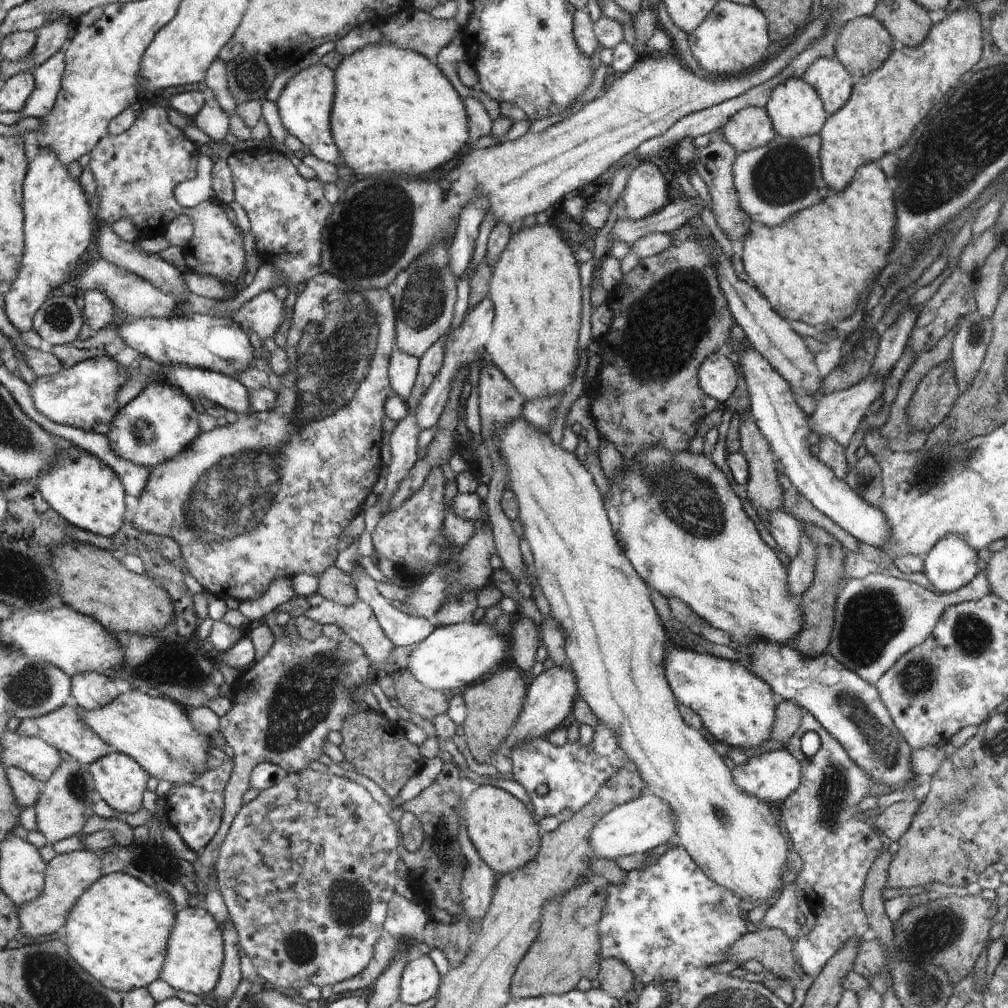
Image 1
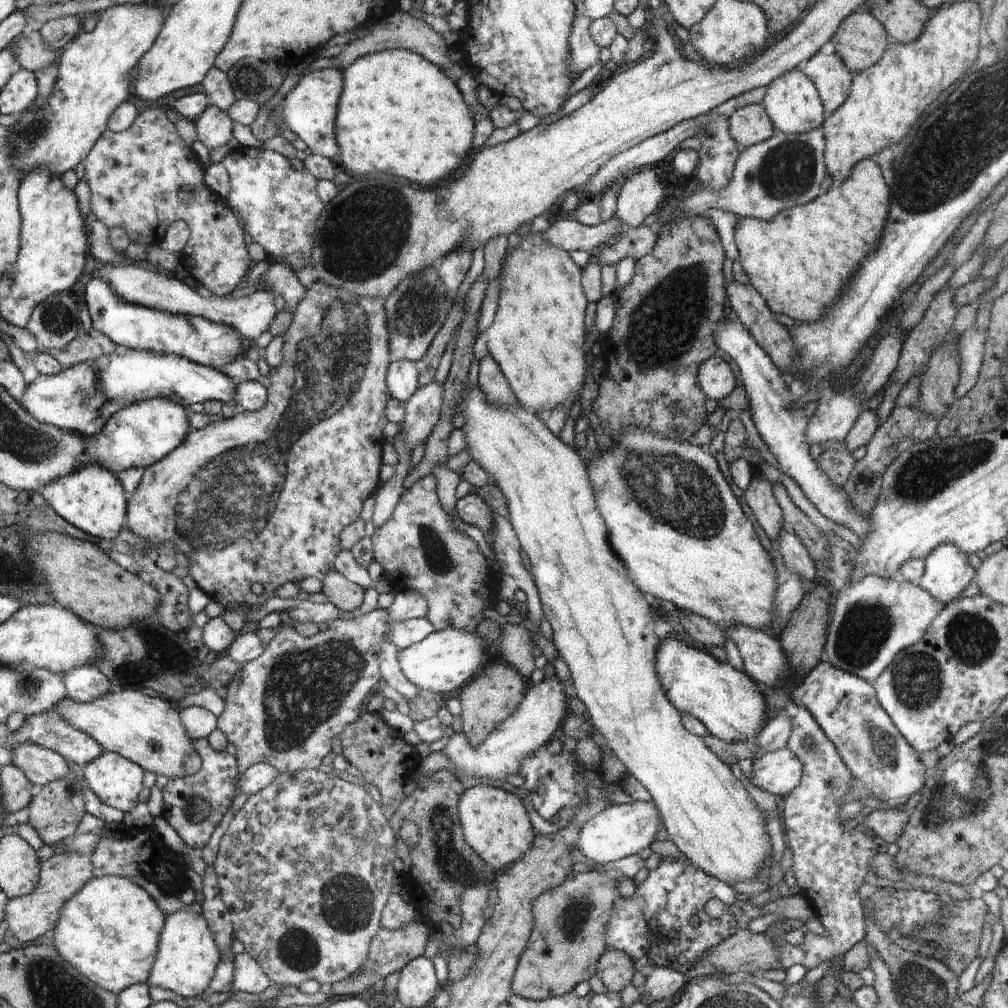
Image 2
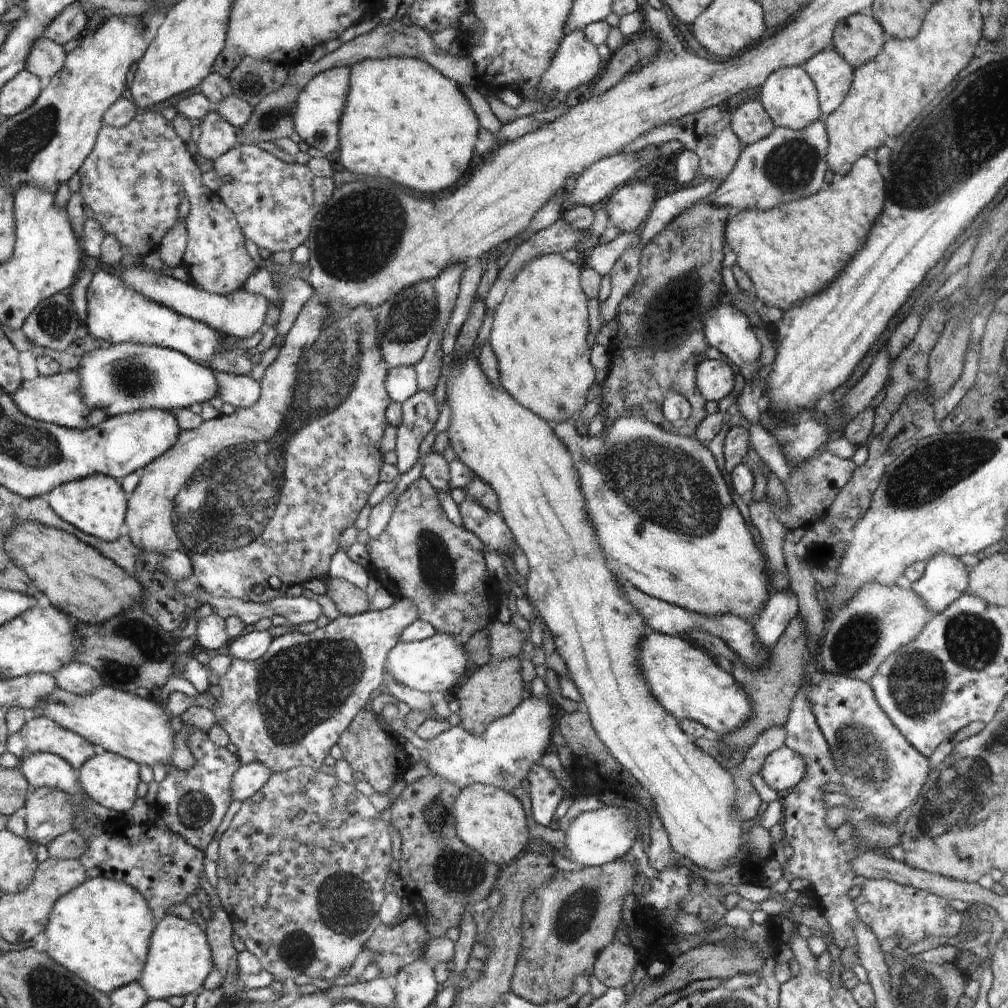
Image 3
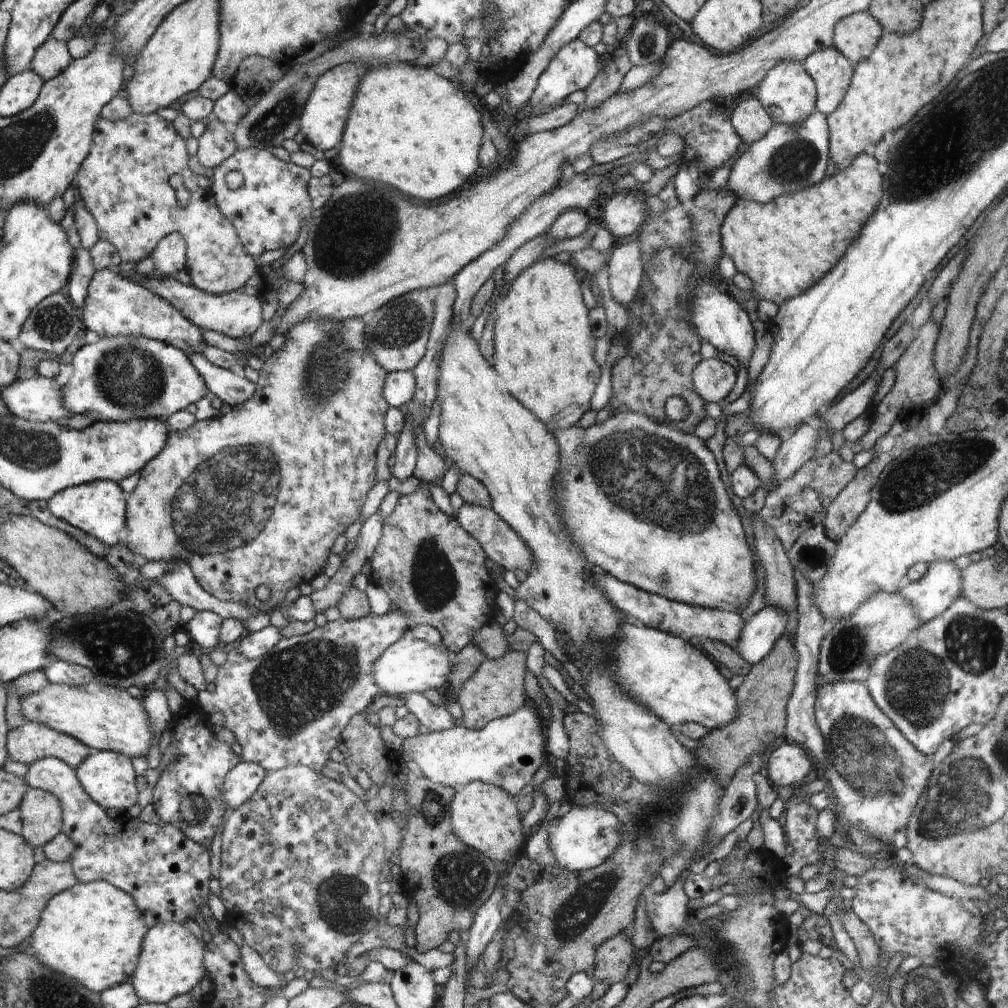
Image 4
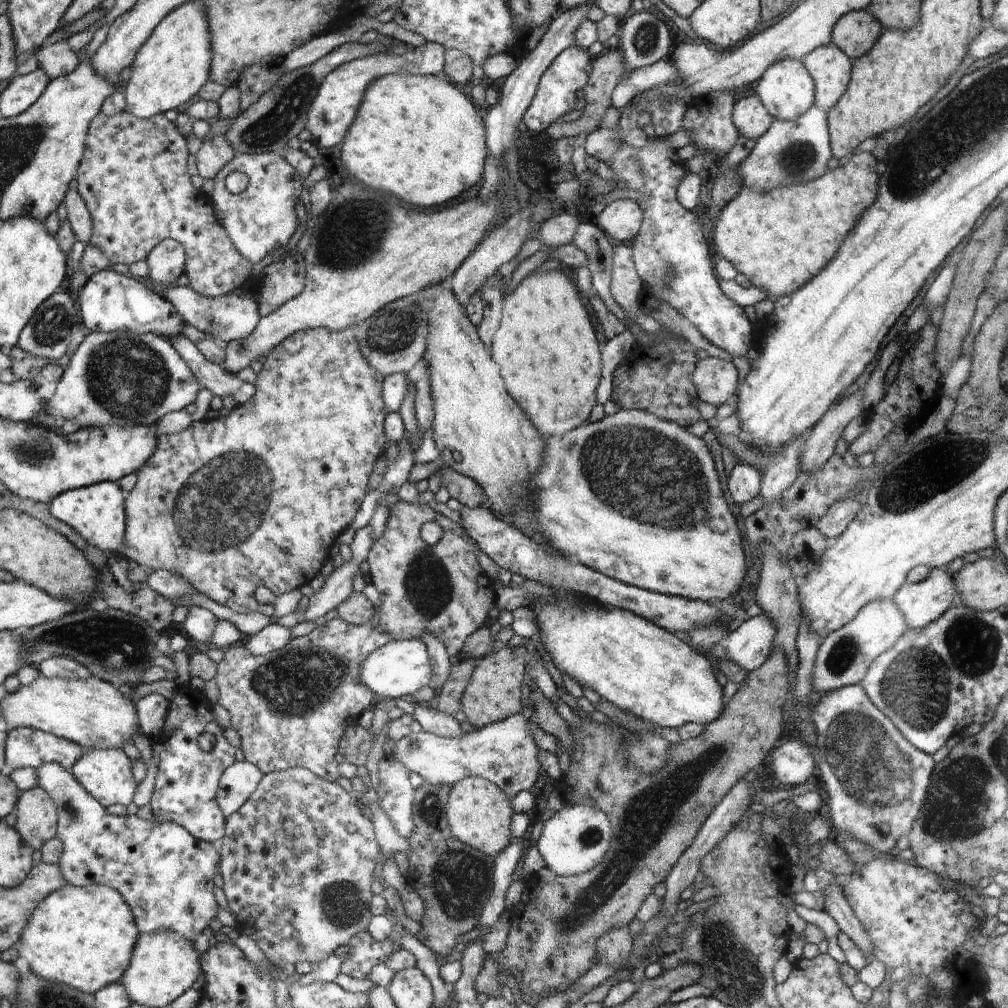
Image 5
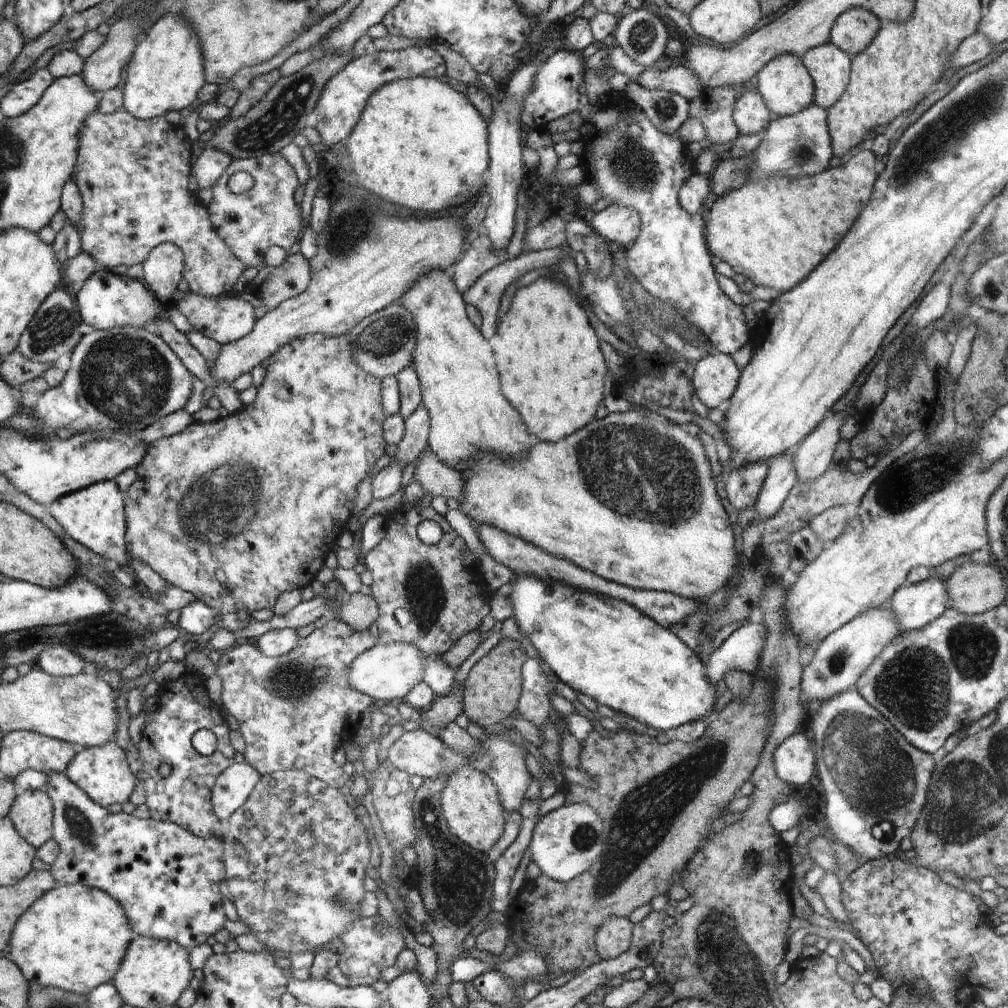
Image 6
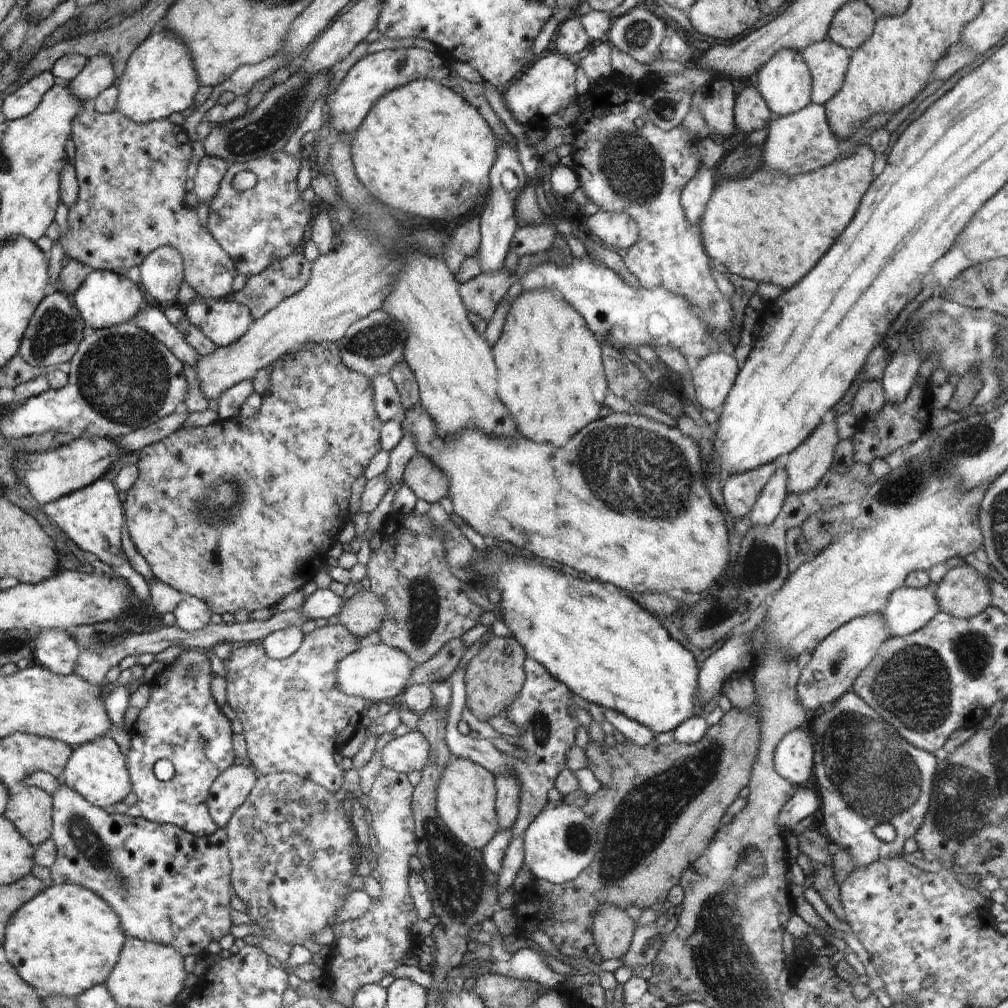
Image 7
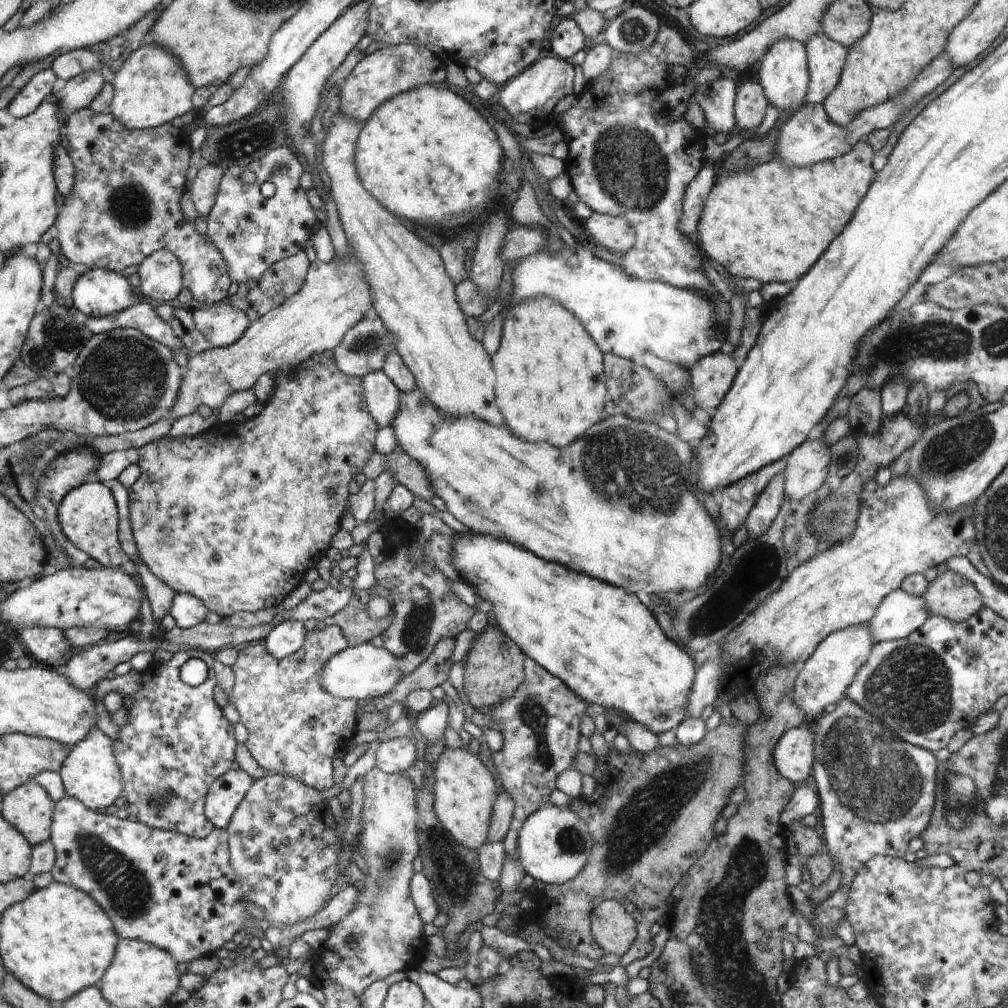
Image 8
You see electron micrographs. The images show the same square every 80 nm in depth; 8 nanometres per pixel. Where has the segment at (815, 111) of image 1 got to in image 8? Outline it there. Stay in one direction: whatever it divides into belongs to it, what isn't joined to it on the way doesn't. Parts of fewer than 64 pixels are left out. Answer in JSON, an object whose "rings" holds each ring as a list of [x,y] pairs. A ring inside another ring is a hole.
{"rings":[[[782,39],[773,44],[760,62],[758,82],[769,104],[776,106],[779,112],[797,111],[806,104],[810,77],[805,45],[794,39]]]}

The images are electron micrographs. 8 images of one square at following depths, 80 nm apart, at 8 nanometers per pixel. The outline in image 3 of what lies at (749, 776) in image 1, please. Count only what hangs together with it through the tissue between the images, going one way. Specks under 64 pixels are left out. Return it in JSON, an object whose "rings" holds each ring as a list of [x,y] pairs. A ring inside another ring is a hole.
{"rings":[[[783,745],[767,757],[759,774],[772,790],[784,792],[794,789],[804,779],[806,764],[798,752]]]}

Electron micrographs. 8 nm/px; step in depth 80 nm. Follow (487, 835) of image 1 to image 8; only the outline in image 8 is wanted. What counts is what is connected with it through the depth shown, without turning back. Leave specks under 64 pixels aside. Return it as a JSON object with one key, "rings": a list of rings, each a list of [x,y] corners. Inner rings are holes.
{"rings":[[[444,746],[435,766],[433,809],[442,826],[469,849],[478,848],[489,838],[492,804],[496,800],[496,782],[490,770],[474,753]]]}

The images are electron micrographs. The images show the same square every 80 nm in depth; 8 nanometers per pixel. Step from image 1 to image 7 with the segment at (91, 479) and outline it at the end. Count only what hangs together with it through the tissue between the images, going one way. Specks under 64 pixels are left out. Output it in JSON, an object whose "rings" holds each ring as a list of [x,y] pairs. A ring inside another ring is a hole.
{"rings":[[[108,478],[98,479],[95,483],[81,488],[70,495],[63,496],[62,499],[55,500],[54,503],[46,503],[43,506],[44,514],[48,515],[51,521],[59,525],[59,530],[64,533],[74,544],[79,546],[84,552],[90,552],[98,556],[99,560],[113,567],[113,571],[125,579],[130,585],[132,592],[136,594],[136,600],[140,604],[145,604],[148,610],[149,586],[133,568],[131,561],[126,558],[123,546],[120,546],[120,538],[123,538],[122,528],[124,528],[124,515],[116,486]]]}

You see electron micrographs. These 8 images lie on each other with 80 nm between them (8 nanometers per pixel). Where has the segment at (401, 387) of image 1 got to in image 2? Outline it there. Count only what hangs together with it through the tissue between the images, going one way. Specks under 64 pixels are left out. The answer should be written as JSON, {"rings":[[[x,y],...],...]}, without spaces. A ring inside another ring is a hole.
{"rings":[[[411,360],[391,361],[385,380],[389,394],[404,404],[420,387],[418,377],[419,370]]]}

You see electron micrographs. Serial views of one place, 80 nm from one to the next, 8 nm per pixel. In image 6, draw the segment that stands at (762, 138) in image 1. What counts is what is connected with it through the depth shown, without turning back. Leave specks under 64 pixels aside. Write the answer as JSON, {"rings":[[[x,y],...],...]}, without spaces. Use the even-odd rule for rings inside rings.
{"rings":[[[739,89],[733,108],[733,119],[739,134],[760,134],[769,125],[773,115],[756,90]]]}

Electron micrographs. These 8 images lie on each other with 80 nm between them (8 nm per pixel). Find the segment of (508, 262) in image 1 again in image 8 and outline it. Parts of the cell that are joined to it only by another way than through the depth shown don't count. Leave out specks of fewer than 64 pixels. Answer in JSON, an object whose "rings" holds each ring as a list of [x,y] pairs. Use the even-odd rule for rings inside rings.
{"rings":[[[550,297],[512,303],[505,313],[503,333],[492,362],[496,372],[496,396],[500,396],[500,408],[508,412],[508,428],[528,442],[548,442],[564,448],[584,434],[593,424],[606,417],[604,403],[608,400],[606,379],[603,369],[603,352],[588,336],[580,319]]]}

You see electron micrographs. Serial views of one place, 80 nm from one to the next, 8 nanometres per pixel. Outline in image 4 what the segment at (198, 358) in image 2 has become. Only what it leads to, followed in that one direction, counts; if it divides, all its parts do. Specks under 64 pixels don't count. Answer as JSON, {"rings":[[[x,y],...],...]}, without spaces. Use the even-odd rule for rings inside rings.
{"rings":[[[108,269],[98,270],[92,276],[81,310],[84,328],[97,337],[146,336],[146,338],[172,344],[185,354],[202,353],[207,346],[202,336],[203,330],[187,320],[170,302],[146,290],[140,282],[132,282]]]}

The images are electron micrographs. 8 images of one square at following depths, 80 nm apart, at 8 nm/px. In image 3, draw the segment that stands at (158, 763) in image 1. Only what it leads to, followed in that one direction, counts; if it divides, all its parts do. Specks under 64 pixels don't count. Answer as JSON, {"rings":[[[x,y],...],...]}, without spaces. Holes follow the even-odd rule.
{"rings":[[[106,685],[96,686],[96,690],[86,696],[79,696],[57,687],[52,690],[45,702],[34,706],[34,709],[28,712],[30,716],[50,718],[55,724],[90,741],[99,751],[116,752],[127,760],[149,767],[158,762],[167,769],[172,767],[170,756],[174,752],[176,736],[170,725],[172,716],[165,705],[151,697],[140,698],[132,692],[124,692],[122,689]]]}

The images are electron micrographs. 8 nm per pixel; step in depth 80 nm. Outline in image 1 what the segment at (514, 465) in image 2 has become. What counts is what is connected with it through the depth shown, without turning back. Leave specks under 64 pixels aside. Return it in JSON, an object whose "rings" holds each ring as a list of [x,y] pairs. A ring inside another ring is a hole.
{"rings":[[[523,414],[510,425],[499,430],[499,445],[501,453],[507,460],[509,466],[509,486],[508,489],[514,491],[517,498],[519,516],[518,518],[524,524],[524,539],[528,540],[530,548],[534,556],[533,572],[538,576],[540,586],[549,600],[550,615],[552,615],[561,626],[563,635],[565,636],[565,653],[570,667],[577,676],[577,687],[579,690],[579,698],[583,698],[586,704],[590,706],[592,712],[596,714],[598,722],[606,723],[613,728],[621,746],[621,749],[628,756],[630,762],[636,765],[637,771],[644,779],[646,786],[650,792],[661,798],[666,804],[673,808],[677,816],[677,835],[679,836],[680,846],[684,847],[688,854],[694,859],[694,862],[702,869],[706,876],[710,877],[715,883],[727,888],[732,895],[740,897],[741,900],[748,900],[757,906],[758,904],[766,904],[771,898],[777,899],[781,895],[784,882],[784,870],[786,870],[786,861],[788,860],[788,851],[790,850],[790,842],[786,834],[780,831],[780,827],[776,825],[776,818],[771,811],[771,808],[756,797],[744,794],[733,779],[731,768],[726,765],[724,759],[718,755],[712,745],[704,738],[704,735],[689,724],[684,722],[680,711],[678,710],[678,700],[674,696],[673,690],[670,688],[665,675],[664,661],[667,657],[669,645],[668,634],[659,619],[659,615],[650,601],[649,587],[640,578],[633,564],[629,562],[624,549],[621,547],[616,533],[609,521],[603,498],[598,491],[594,477],[584,468],[576,455],[565,452],[560,446],[552,443],[548,433],[537,431],[533,426],[530,426]]]}

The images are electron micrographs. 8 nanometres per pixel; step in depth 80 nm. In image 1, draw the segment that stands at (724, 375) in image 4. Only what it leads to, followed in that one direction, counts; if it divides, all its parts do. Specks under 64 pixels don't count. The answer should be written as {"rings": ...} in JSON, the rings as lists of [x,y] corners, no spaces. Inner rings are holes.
{"rings":[[[716,351],[699,366],[698,384],[706,396],[724,403],[736,388],[738,372],[732,361]]]}

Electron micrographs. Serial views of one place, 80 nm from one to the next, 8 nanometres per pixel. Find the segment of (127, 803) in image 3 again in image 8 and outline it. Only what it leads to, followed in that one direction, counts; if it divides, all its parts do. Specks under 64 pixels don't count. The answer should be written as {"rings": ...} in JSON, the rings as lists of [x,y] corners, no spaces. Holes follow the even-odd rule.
{"rings":[[[94,728],[86,739],[69,748],[70,756],[63,764],[61,776],[65,794],[80,799],[88,808],[106,808],[110,806],[125,786],[123,776],[114,756],[112,739],[100,729]]]}

